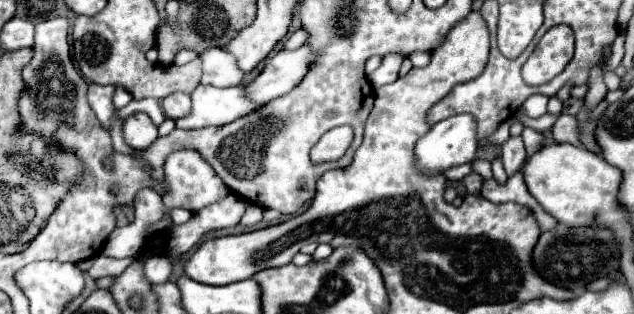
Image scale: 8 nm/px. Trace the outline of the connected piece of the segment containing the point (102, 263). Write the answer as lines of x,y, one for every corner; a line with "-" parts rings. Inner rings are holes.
98,255
90,267
90,277
94,279
100,279
100,277
106,277
106,275
114,275
118,277
130,263
134,261
134,257
128,257
128,259
110,259
110,257
104,257
104,255

